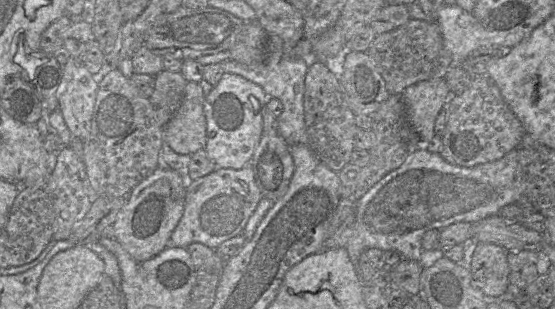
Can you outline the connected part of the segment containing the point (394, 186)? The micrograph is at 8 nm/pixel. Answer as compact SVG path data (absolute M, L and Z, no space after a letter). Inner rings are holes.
M422 146L357 201L352 234L345 248L356 271L360 255L370 248L398 251L405 259L418 261L427 269L444 255L442 249L423 248L422 239L426 232L441 230L457 222L475 224L498 214L502 207L514 204L524 193L517 149L499 160L463 167L449 163L440 153L432 153Z

